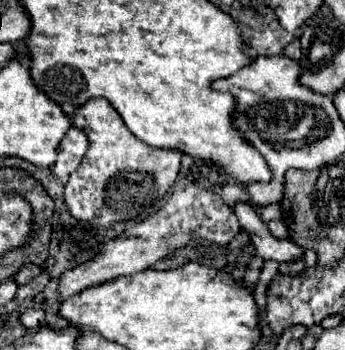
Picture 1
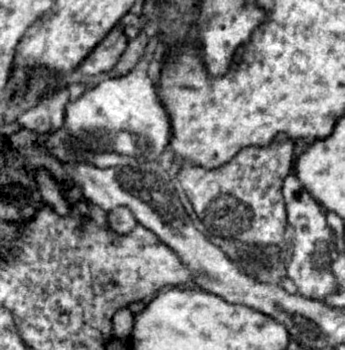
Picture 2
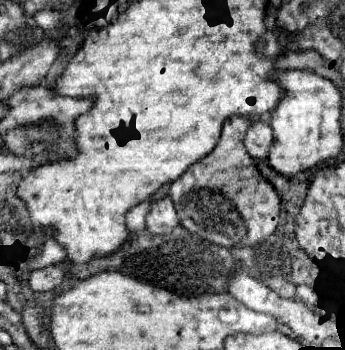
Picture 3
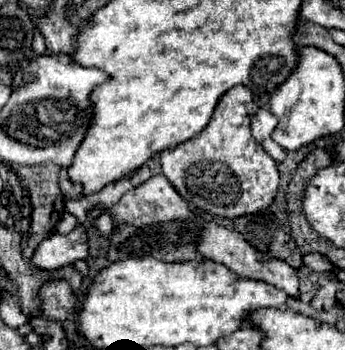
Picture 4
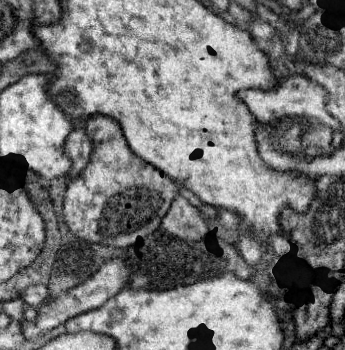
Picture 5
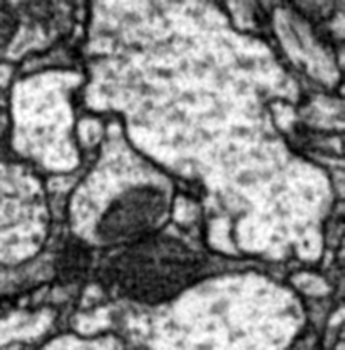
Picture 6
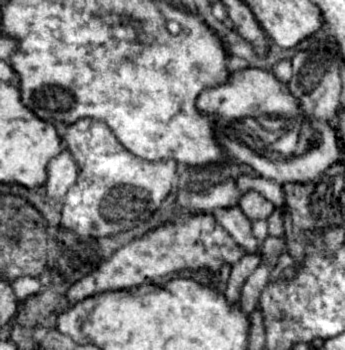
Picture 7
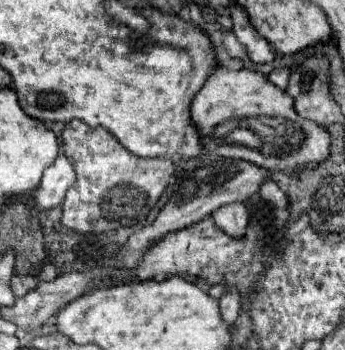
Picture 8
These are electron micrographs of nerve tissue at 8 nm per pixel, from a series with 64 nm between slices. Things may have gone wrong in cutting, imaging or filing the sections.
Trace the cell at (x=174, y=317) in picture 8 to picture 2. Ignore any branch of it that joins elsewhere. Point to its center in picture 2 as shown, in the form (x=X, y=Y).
(x=184, y=337)

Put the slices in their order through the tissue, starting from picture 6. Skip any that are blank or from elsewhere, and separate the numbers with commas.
6, 3, 5, 4, 1, 7, 8, 2

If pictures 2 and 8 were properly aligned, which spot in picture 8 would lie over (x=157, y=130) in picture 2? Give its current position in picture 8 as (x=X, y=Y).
(x=195, y=119)

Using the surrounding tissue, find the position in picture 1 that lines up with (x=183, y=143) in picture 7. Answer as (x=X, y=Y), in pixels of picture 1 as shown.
(x=187, y=128)

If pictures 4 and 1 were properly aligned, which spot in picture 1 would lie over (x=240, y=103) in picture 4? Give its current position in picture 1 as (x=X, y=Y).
(x=99, y=114)

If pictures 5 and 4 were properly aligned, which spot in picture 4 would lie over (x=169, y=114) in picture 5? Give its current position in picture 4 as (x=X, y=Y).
(x=165, y=91)

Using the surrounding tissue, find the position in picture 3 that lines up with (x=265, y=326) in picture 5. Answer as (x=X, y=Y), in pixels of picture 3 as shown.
(x=79, y=326)

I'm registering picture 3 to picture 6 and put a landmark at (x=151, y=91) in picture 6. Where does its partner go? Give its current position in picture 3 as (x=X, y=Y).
(x=193, y=91)

